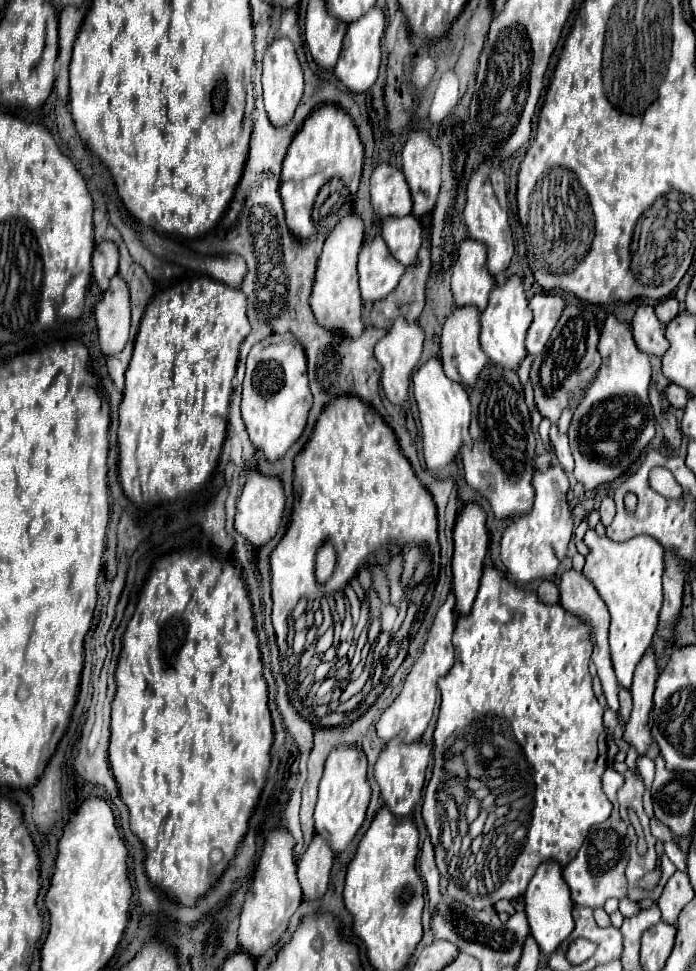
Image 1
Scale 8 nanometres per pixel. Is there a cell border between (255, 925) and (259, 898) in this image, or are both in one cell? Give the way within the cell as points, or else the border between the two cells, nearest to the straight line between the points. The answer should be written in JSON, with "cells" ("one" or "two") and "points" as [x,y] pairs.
{"cells":"one","points":[[255,912]]}

